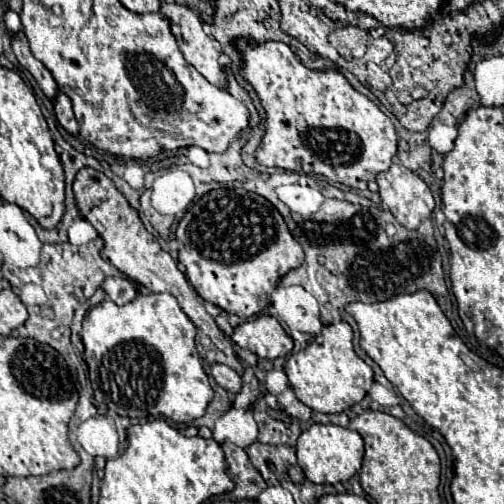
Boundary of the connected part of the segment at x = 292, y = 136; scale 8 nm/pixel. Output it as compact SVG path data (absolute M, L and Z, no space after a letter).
M242 37L234 39L234 47L242 57L240 75L254 87L266 111L264 137L256 147L256 161L260 165L306 173L310 177L324 177L362 191L370 179L390 167L396 155L396 131L392 121L372 99L356 91L336 67L316 71L308 69L298 61L294 51L280 41L254 43L250 37Z

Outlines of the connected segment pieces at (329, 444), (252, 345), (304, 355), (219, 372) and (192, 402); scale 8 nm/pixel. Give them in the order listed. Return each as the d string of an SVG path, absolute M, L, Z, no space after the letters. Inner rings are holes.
M332 423L312 425L310 429L302 431L302 435L298 437L296 453L298 453L298 465L312 483L334 485L340 481L348 481L354 473L360 471L364 457L364 441L356 431L350 431L348 427L340 427Z
M256 315L240 323L232 333L232 341L250 349L258 357L268 359L276 359L292 351L292 339L286 335L278 319L270 315Z
M346 321L326 325L312 343L286 359L284 371L296 397L312 411L320 413L342 413L354 407L374 383L372 367L354 353L352 329Z
M212 363L212 377L226 391L230 391L230 393L238 393L240 391L242 379L240 379L240 375L232 367L226 367L222 363Z
M170 293L138 295L134 301L118 307L110 299L92 307L82 323L82 343L86 347L84 361L88 363L90 381L96 401L108 409L130 419L166 417L174 423L190 423L204 415L214 391L208 383L208 375L202 369L202 359L194 345L196 327L180 309L178 301Z

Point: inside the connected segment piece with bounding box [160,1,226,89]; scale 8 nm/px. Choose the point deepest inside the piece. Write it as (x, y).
(200, 50)

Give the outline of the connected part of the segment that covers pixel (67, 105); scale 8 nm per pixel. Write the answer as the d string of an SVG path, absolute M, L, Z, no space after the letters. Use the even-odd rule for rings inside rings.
M58 91L58 99L54 99L54 111L56 111L56 117L60 121L60 125L72 133L72 135L78 135L78 123L74 119L74 111L72 111L72 103L70 103L70 97L62 91Z

